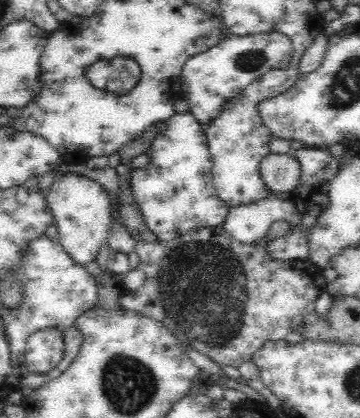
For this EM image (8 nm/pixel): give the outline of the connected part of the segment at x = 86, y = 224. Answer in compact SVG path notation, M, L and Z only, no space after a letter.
M68 173L53 181L45 199L56 226L59 244L63 245L73 260L84 267L85 264L95 261L99 247L109 239L113 220L110 196L106 190L89 177Z

